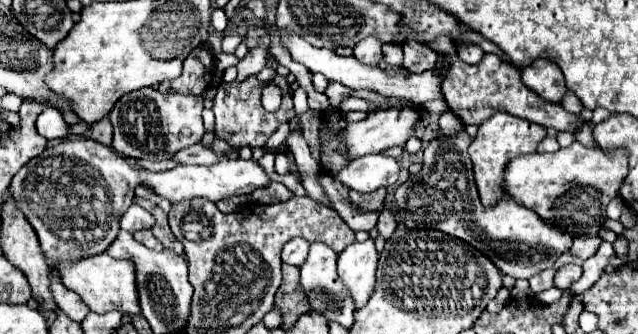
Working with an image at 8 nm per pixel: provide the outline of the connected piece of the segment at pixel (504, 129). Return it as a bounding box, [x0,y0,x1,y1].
[469,111,547,205]

